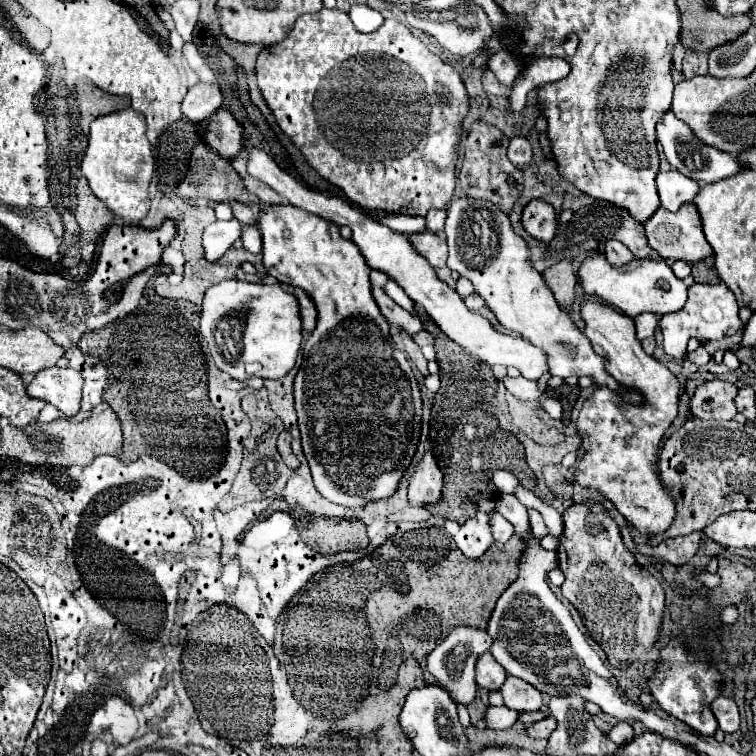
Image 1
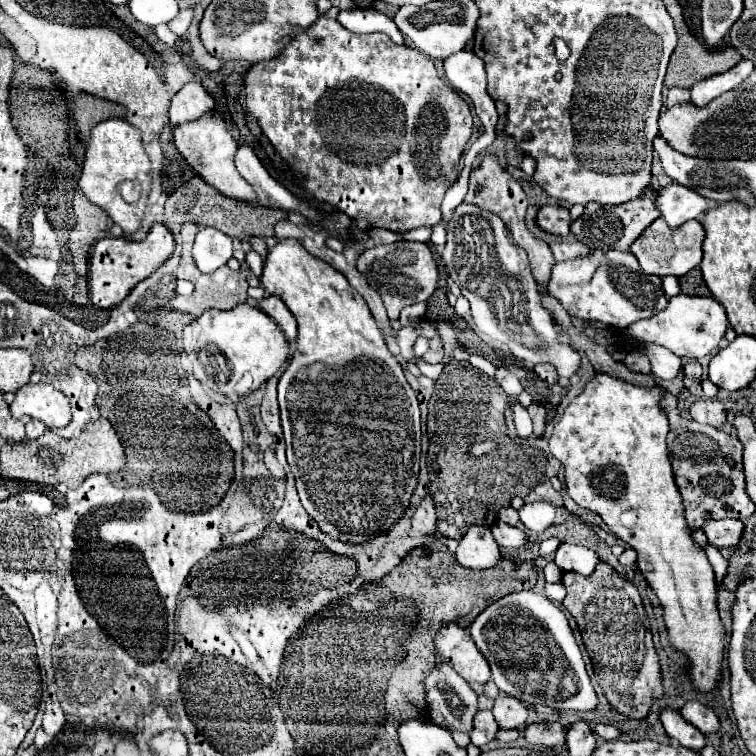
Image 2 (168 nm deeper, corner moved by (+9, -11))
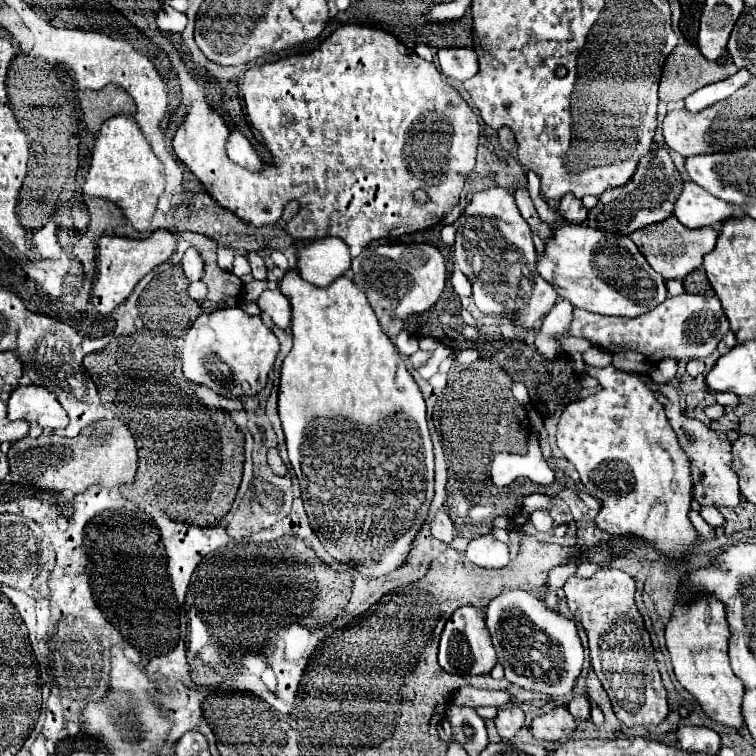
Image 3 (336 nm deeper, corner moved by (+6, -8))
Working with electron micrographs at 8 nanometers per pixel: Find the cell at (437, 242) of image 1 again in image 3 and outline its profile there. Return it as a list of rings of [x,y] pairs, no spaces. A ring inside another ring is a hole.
[[[426,243],[368,247],[356,259],[352,259],[352,271],[354,283],[366,293],[380,321],[406,319],[410,315],[428,311],[438,301],[446,285],[444,257],[434,245]]]

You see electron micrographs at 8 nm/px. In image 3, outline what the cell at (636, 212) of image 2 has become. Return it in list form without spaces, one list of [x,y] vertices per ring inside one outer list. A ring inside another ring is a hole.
[[[654,141],[654,147],[644,157],[640,157],[634,177],[624,187],[606,189],[600,195],[598,205],[594,209],[590,209],[586,225],[594,225],[594,227],[614,233],[614,235],[630,235],[636,229],[664,221],[674,213],[674,203],[676,203],[678,195],[682,193],[680,183],[684,185],[680,171],[676,169],[672,157],[658,141]]]

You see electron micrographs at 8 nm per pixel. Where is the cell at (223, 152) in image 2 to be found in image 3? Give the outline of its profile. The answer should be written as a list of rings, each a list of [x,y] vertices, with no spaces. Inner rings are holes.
[[[366,25],[338,27],[312,53],[290,55],[250,67],[244,73],[241,92],[249,122],[260,131],[272,153],[274,163],[270,167],[249,173],[230,161],[224,151],[230,129],[204,101],[191,104],[172,145],[178,159],[196,175],[208,195],[252,227],[276,225],[286,229],[294,239],[338,235],[350,247],[368,247],[370,241],[416,233],[440,223],[460,203],[464,181],[476,165],[480,127],[474,111],[434,63],[420,59],[394,35],[380,29]],[[418,189],[426,191],[428,203],[414,199]],[[290,199],[300,201],[298,223],[282,225],[282,211]]]

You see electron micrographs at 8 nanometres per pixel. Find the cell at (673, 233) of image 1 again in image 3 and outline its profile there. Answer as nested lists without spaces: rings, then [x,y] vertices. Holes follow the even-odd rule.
[[[674,215],[660,223],[630,233],[630,239],[636,243],[636,247],[652,265],[652,269],[660,273],[664,279],[678,279],[678,281],[682,281],[690,271],[702,265],[704,255],[714,249],[716,237],[718,237],[716,229],[686,229]]]

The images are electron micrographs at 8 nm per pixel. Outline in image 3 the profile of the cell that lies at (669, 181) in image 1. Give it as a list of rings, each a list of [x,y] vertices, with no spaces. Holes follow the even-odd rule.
[[[690,181],[684,183],[684,191],[676,201],[674,215],[684,227],[700,229],[700,227],[716,227],[718,223],[728,221],[734,215],[734,209],[730,203],[710,195],[706,189]]]

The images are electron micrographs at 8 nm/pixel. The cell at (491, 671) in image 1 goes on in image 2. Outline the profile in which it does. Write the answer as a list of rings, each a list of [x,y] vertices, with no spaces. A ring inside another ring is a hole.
[[[449,624],[437,634],[437,656],[451,660],[453,668],[469,684],[487,684],[491,680],[489,664],[483,654],[475,648],[473,640],[467,636],[465,628]]]

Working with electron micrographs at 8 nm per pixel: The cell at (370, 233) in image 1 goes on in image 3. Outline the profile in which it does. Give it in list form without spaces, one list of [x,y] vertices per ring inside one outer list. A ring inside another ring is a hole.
[[[238,129],[230,131],[228,143],[226,143],[226,153],[234,163],[238,163],[238,165],[242,165],[250,171],[260,171],[262,169],[262,161],[258,159],[254,147],[250,145],[250,141]]]

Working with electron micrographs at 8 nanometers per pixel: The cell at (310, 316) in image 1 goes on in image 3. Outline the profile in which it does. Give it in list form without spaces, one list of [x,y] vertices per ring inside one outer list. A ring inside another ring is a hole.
[[[272,289],[262,291],[262,295],[258,299],[258,307],[262,309],[262,313],[270,315],[272,321],[278,327],[282,327],[282,329],[290,327],[290,315],[292,315],[292,311],[290,311],[290,303],[282,295],[282,291],[278,291],[278,289],[274,289],[274,291]]]

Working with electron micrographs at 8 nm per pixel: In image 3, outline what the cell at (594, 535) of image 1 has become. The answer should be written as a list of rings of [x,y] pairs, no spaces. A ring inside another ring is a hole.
[[[608,567],[590,579],[570,577],[564,585],[572,615],[586,629],[594,671],[612,701],[616,717],[628,727],[658,725],[668,715],[666,691],[660,683],[650,635],[634,605],[634,591],[636,583],[628,573]]]

